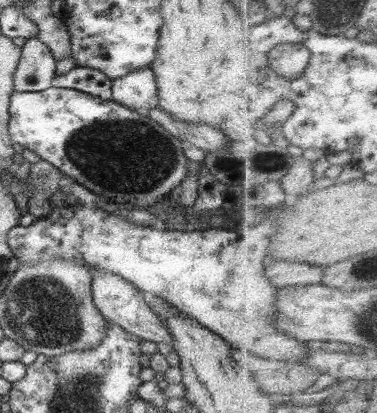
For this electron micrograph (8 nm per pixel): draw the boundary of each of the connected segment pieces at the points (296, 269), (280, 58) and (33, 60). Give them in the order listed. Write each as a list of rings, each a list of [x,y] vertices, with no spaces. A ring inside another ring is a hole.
[[[274,260],[272,266],[268,266],[268,278],[276,286],[309,286],[320,284],[326,278],[326,270],[320,265],[312,266],[306,262],[290,262]]]
[[[285,43],[272,50],[269,60],[274,72],[289,80],[301,78],[310,67],[313,53],[309,48]]]
[[[36,37],[26,40],[13,75],[14,91],[42,92],[53,87],[56,64],[58,61],[44,42]]]

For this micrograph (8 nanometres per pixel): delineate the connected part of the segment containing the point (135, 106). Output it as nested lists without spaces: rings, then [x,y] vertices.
[[[142,68],[121,78],[112,79],[110,92],[112,101],[118,101],[122,106],[141,115],[159,103],[155,75],[150,68]]]

